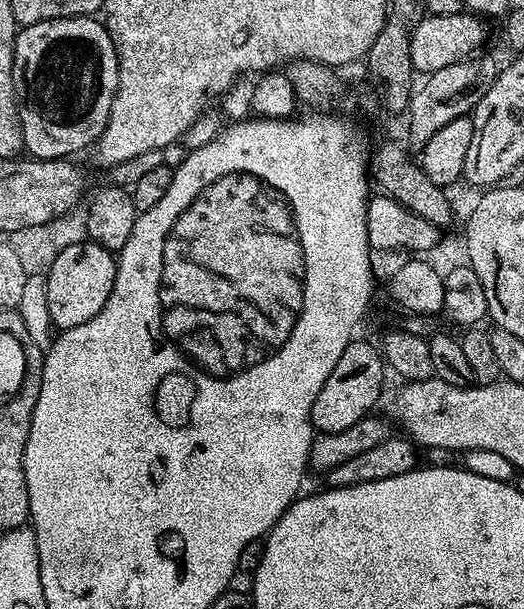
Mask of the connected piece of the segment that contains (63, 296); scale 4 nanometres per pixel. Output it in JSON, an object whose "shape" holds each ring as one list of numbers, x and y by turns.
{"shape":[[89,238,80,241,79,244,70,245,66,250,61,250,59,257,53,262,50,271,46,273,48,286,48,314,51,315,53,327,58,330,65,330,72,326,80,326,91,320,108,302,108,294,114,289,114,279,118,262,115,253,100,246,95,240]]}

